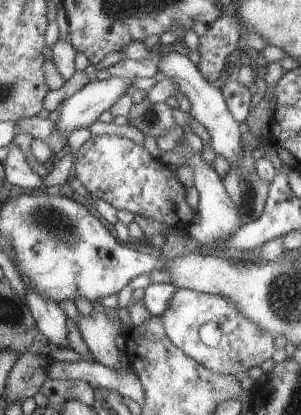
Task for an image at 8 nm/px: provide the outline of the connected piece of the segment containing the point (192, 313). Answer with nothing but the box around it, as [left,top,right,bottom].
[161,288,277,376]

